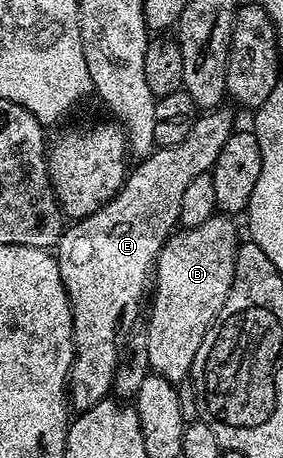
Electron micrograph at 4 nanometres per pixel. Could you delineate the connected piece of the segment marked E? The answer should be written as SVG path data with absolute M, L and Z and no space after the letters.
M220 106L204 111L202 114L196 115L193 130L189 130L189 135L185 138L185 142L177 142L177 146L169 146L168 148L156 147L150 156L144 156L138 161L139 164L130 169L126 180L123 181L123 187L119 189L119 193L111 199L107 204L101 205L93 214L89 214L85 218L74 221L70 226L64 227L63 236L59 239L57 245L57 259L59 261L59 269L61 270L61 282L65 286L65 294L71 303L71 313L73 314L73 338L75 339L75 357L73 358L73 366L71 367L71 379L67 382L67 398L70 407L76 413L89 410L93 406L97 406L97 402L108 399L109 393L112 391L116 372L121 368L121 358L119 362L119 323L123 320L123 315L130 308L135 308L139 304L139 299L143 295L148 295L149 281L153 276L155 260L159 257L159 251L163 248L163 243L170 238L171 233L176 231L179 224L179 215L181 214L181 198L185 194L185 189L189 187L189 182L193 182L193 178L197 178L202 172L210 172L217 162L217 154L221 154L221 146L225 146L225 142L229 142L232 132L236 131L235 116L227 109L227 106Z

